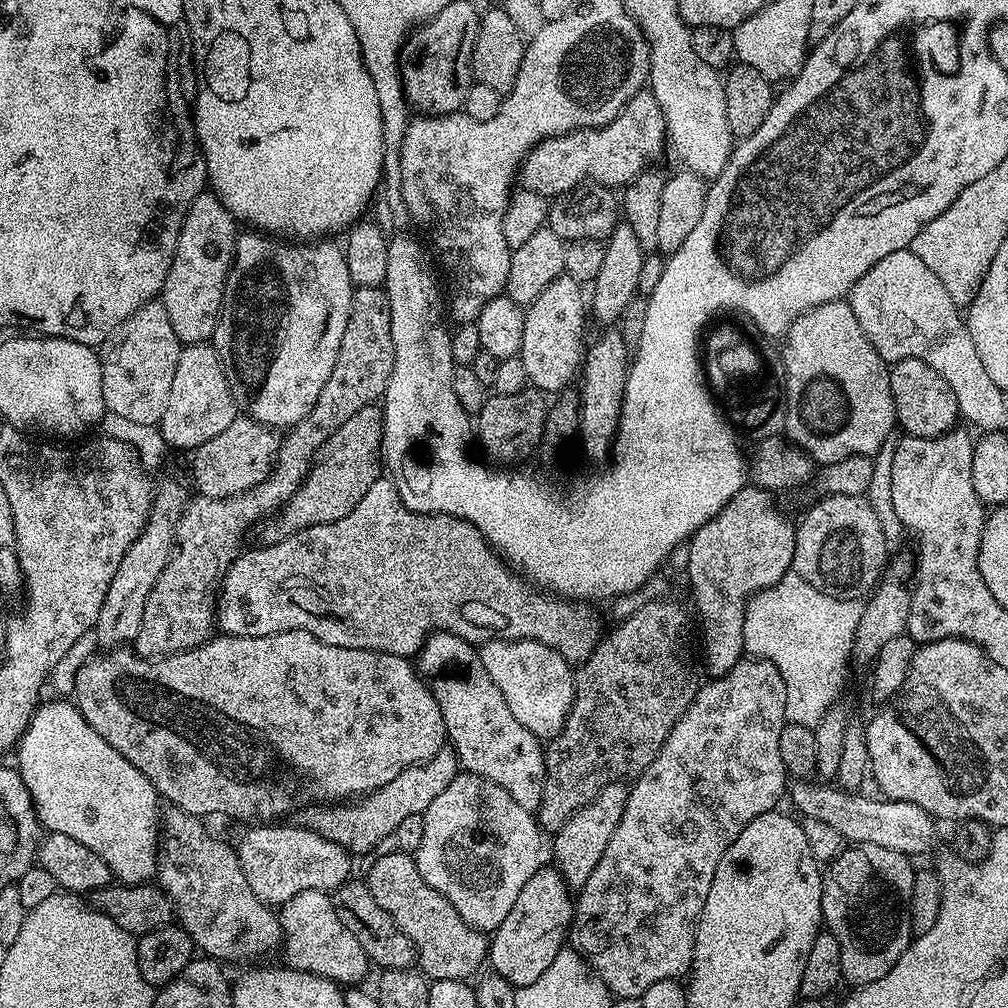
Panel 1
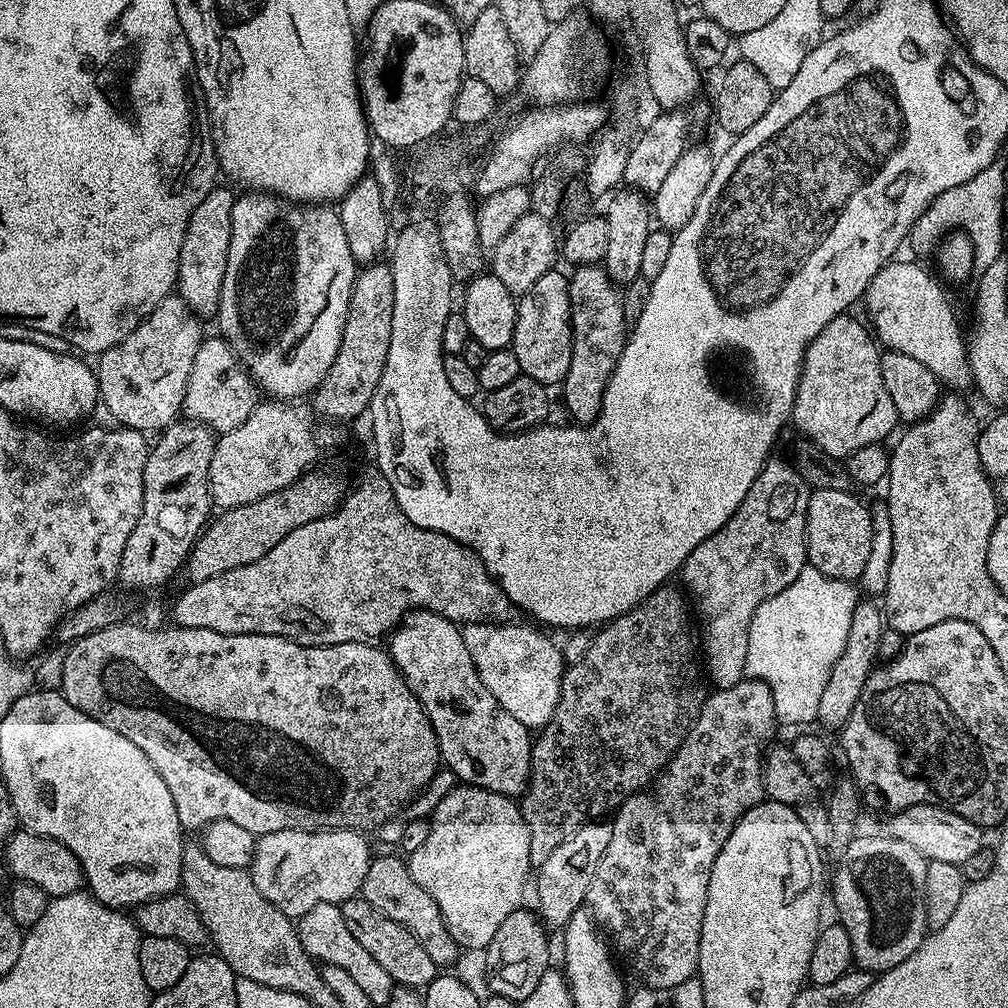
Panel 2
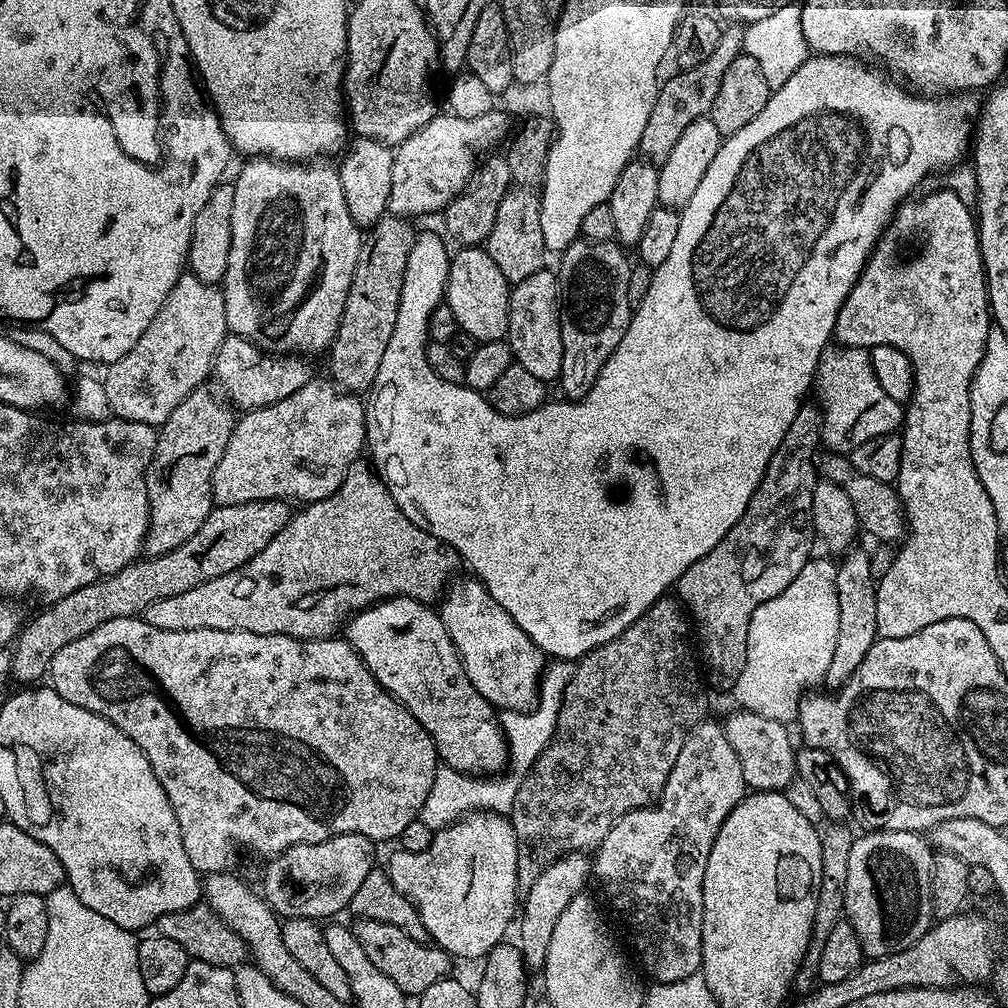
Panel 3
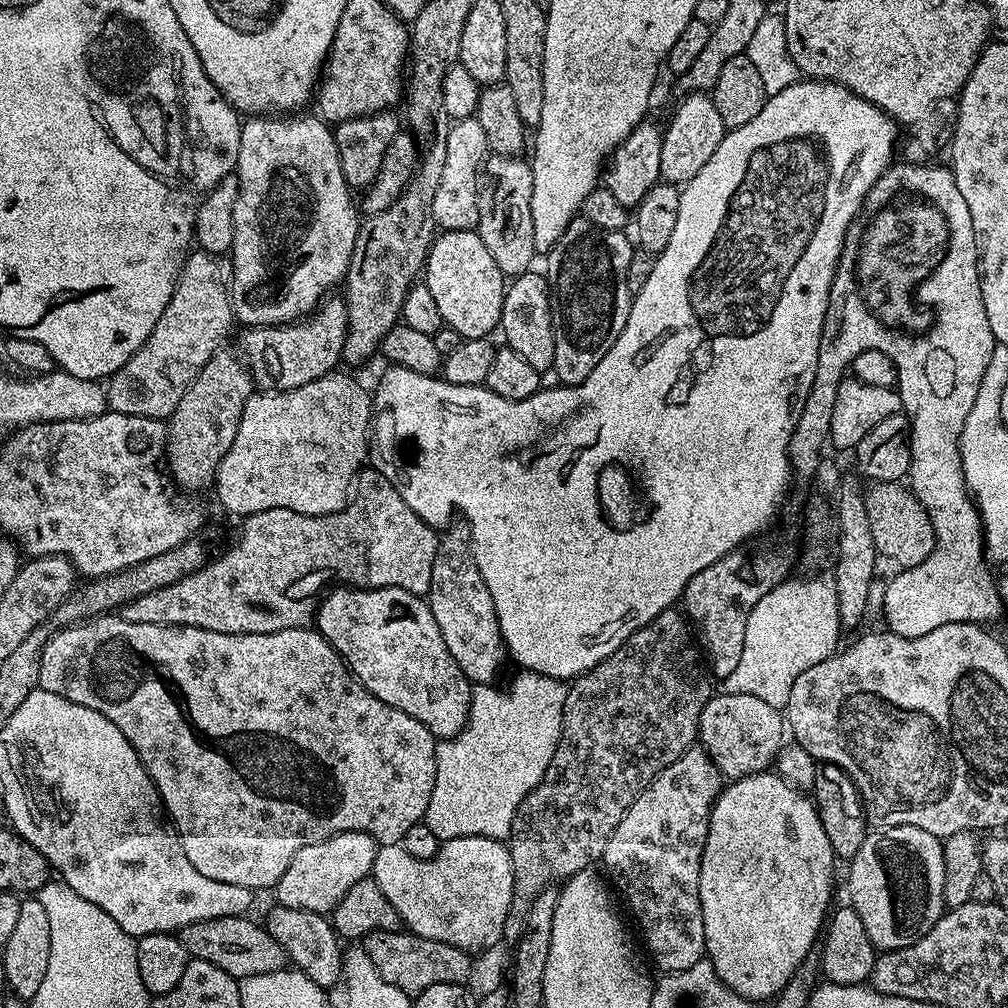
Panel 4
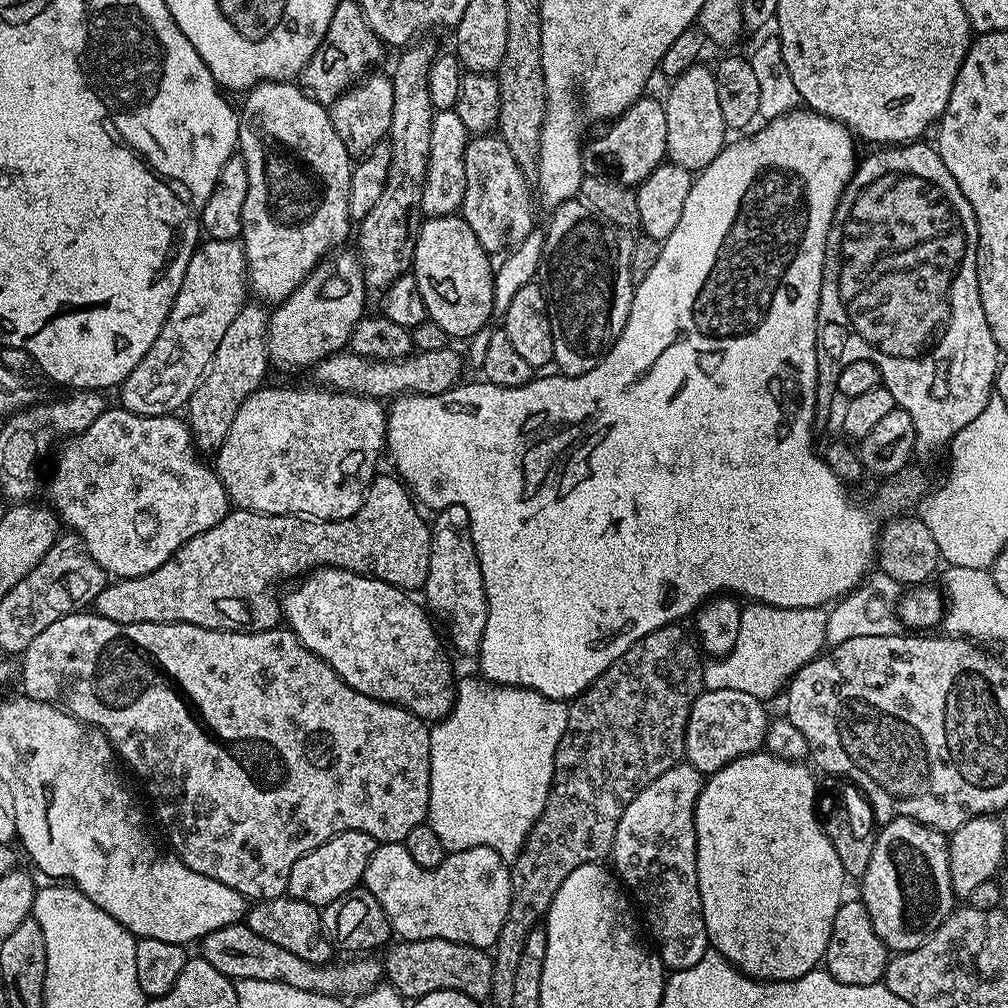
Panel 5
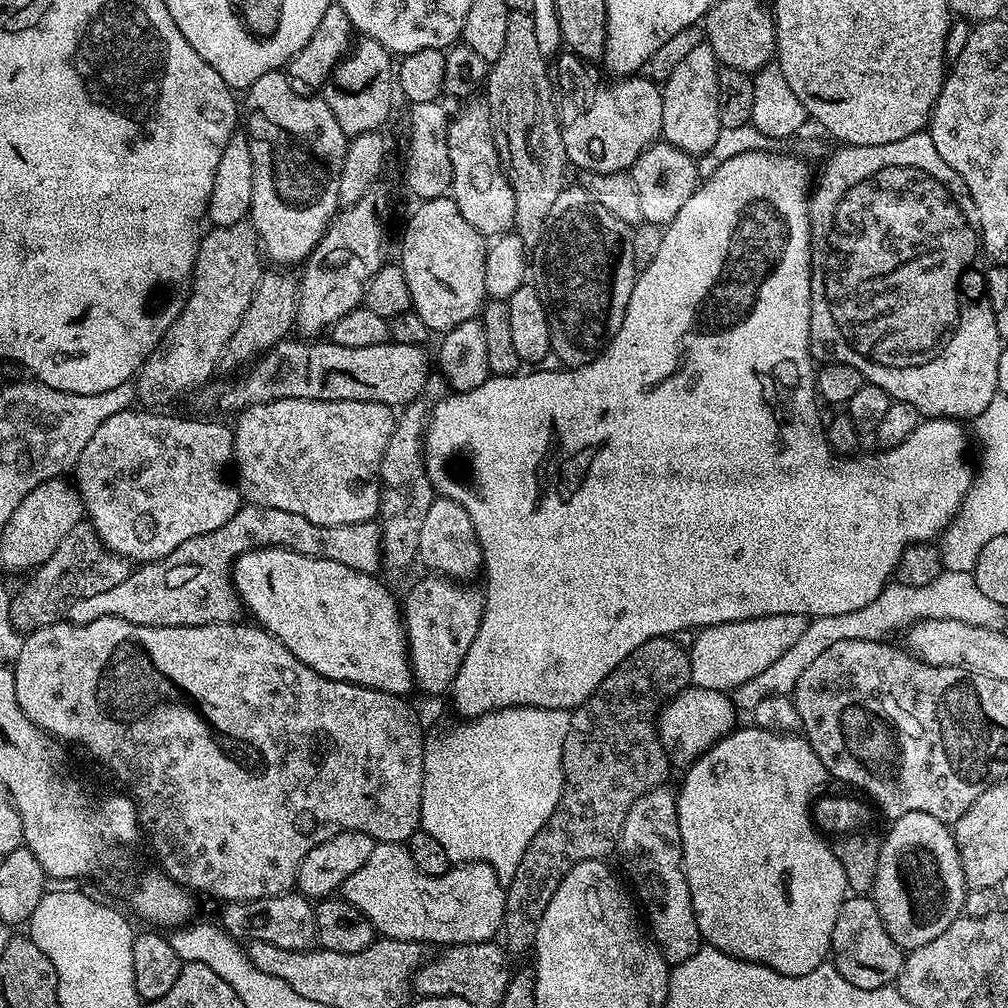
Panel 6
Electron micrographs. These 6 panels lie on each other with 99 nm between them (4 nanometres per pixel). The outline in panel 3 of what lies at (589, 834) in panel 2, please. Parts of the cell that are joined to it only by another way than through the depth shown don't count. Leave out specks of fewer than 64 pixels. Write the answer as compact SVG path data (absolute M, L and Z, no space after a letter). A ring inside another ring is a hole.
M582 852L566 854L558 862L546 866L542 874L530 886L528 892L523 893L522 907L518 912L518 928L520 924L520 941L518 947L523 960L529 969L543 969L546 962L546 954L550 954L550 938L554 938L554 925L558 923L558 917L562 910L574 902L574 898L585 891L588 884L588 876L593 875L594 860L591 855Z

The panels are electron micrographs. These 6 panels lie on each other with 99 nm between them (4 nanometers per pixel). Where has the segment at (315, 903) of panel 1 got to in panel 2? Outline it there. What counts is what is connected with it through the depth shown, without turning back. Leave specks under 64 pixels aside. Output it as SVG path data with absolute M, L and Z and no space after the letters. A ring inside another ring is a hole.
M339 904L314 906L314 910L299 917L298 931L307 956L312 957L321 965L329 964L346 970L346 974L350 974L350 978L354 978L354 982L358 982L358 986L362 986L362 990L370 998L370 1002L374 1002L378 1006L388 1005L394 987L390 974L386 974L386 970L382 970L382 966L378 966L378 962L374 962L374 957L366 954L366 949L358 943L358 938L354 938L354 934L350 934L350 929L346 927L346 918L342 918Z

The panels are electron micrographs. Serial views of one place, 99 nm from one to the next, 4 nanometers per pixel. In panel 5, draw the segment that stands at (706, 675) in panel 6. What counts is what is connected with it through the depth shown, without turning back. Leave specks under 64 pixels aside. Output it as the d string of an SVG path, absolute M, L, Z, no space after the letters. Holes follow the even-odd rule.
M749 603L741 607L738 638L733 648L728 655L707 665L705 685L769 698L779 688L781 691L799 668L821 655L827 639L828 612L824 608L779 608Z

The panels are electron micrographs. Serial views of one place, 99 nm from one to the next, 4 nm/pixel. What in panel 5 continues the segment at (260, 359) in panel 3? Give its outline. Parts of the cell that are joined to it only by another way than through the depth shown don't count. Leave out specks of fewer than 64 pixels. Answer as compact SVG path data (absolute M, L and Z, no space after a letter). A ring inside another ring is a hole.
M336 250L325 256L316 269L291 292L287 300L271 309L268 321L268 358L273 369L311 369L322 358L341 351L347 345L354 326L365 316L364 298L367 298L369 291L364 285L364 269L351 251L344 251Z

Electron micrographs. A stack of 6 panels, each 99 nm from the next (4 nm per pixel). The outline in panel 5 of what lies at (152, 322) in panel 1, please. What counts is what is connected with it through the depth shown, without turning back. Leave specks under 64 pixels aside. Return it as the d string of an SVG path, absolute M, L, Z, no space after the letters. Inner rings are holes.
M205 239L186 266L178 298L174 298L174 306L158 338L154 338L154 346L146 350L142 362L119 385L122 407L143 416L179 413L194 394L212 355L218 350L218 342L222 342L222 334L226 334L230 322L234 322L244 307L249 292L243 243L239 239Z

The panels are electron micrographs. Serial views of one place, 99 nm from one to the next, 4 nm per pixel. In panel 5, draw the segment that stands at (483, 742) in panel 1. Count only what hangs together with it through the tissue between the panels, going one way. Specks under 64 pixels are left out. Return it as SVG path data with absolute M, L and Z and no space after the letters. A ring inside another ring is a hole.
M317 568L307 573L299 584L300 588L293 592L283 593L283 623L306 650L327 662L340 675L342 682L370 698L410 710L425 722L443 720L450 714L456 701L452 664L440 649L440 640L428 622L429 613L423 607L420 609L405 589L341 568Z

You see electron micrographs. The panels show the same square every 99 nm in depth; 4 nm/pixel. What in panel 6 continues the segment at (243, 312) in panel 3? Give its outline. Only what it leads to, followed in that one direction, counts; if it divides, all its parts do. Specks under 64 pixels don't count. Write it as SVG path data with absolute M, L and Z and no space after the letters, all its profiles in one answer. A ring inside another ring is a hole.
M283 71L262 74L262 78L246 89L249 108L246 135L250 142L250 158L254 162L254 198L250 223L260 237L263 255L267 259L269 256L276 266L299 265L307 260L342 208L338 198L338 178L349 137L345 136L342 126L338 126L338 118L330 114L330 106L326 106L319 95L295 90L300 91Z

